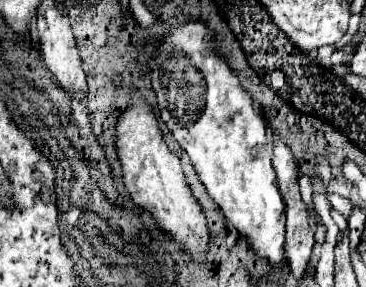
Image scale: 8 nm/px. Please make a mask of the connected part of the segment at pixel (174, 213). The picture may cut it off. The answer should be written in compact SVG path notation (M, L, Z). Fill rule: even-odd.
M134 95L132 105L118 119L116 129L118 129L116 149L124 169L124 185L130 191L132 201L138 207L148 209L164 231L168 231L178 243L182 243L182 247L196 261L202 261L208 249L208 239L210 239L206 219L204 219L200 203L192 197L186 185L180 159L174 153L170 153L164 141L164 135L158 129L152 107L146 101L142 101L138 95Z

